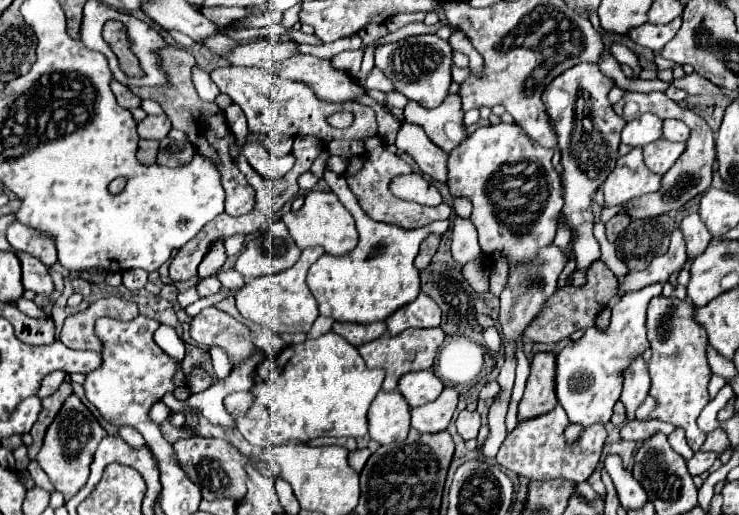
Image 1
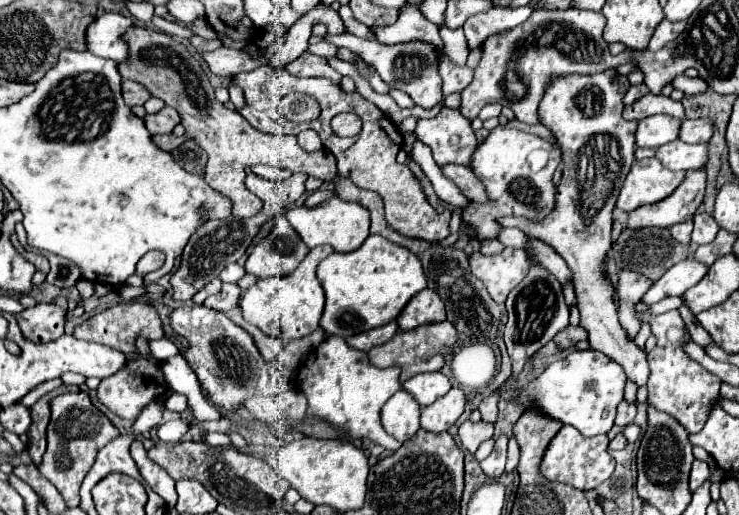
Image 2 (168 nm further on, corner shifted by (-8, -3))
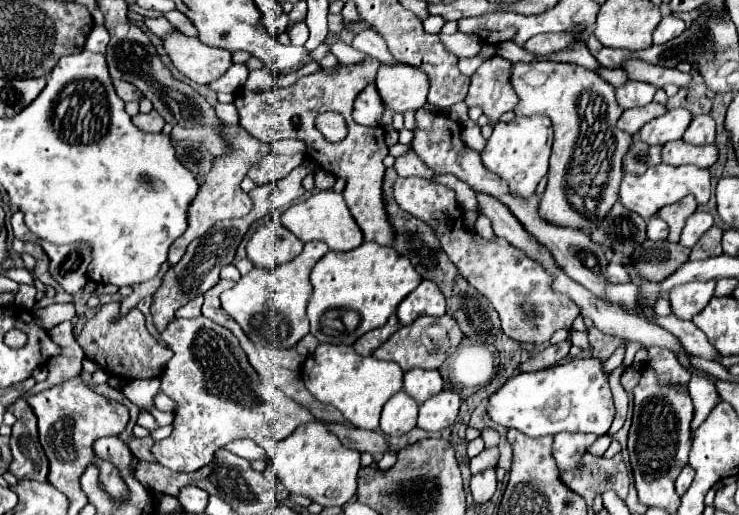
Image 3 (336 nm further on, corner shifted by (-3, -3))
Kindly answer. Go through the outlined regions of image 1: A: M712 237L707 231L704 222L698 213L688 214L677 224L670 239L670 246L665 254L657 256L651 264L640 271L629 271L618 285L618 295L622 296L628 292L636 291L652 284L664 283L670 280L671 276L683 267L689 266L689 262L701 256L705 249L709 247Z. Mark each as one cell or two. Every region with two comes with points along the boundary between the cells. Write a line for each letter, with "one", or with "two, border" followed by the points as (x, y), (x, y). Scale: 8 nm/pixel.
A: two, border (677, 225), (685, 242), (687, 257), (690, 260)

